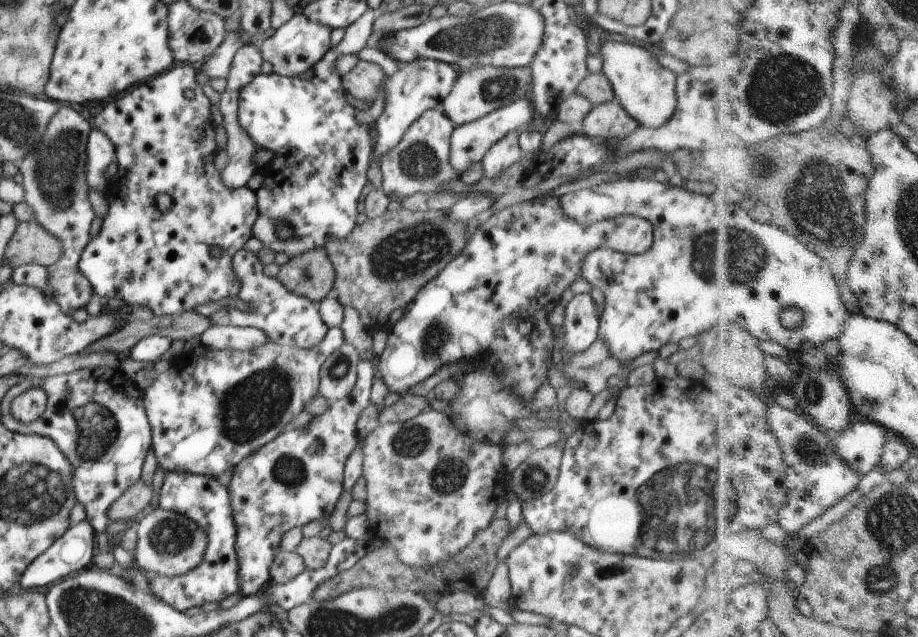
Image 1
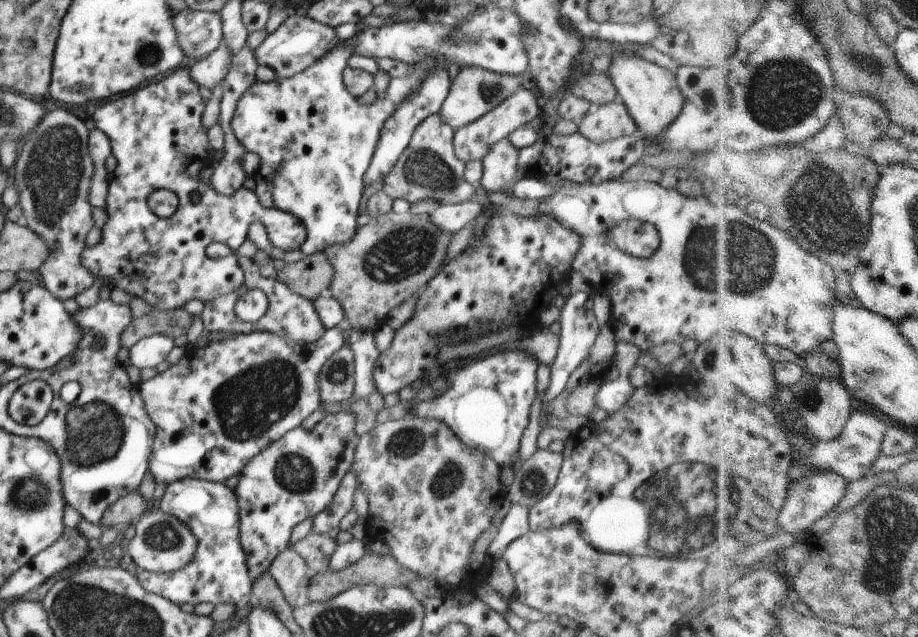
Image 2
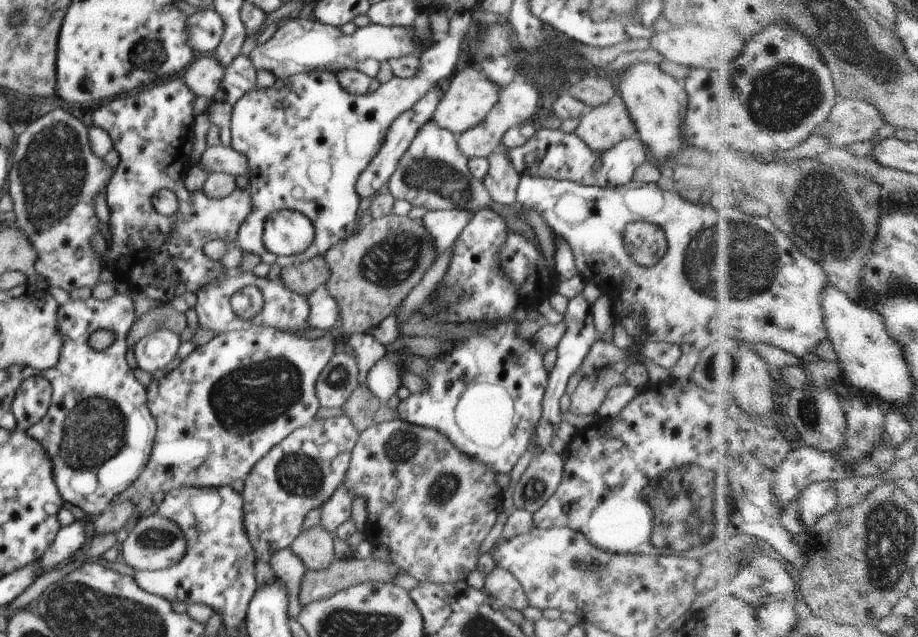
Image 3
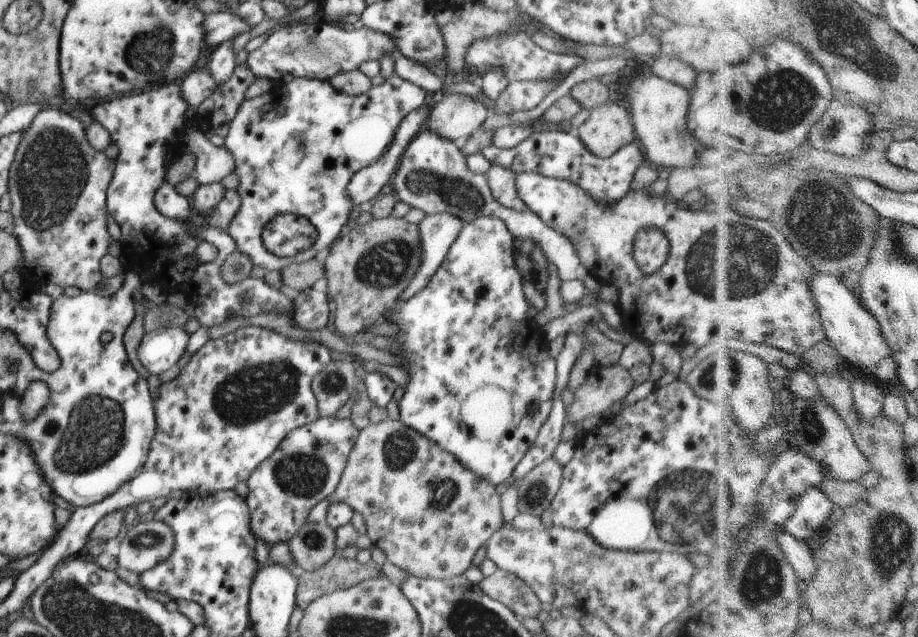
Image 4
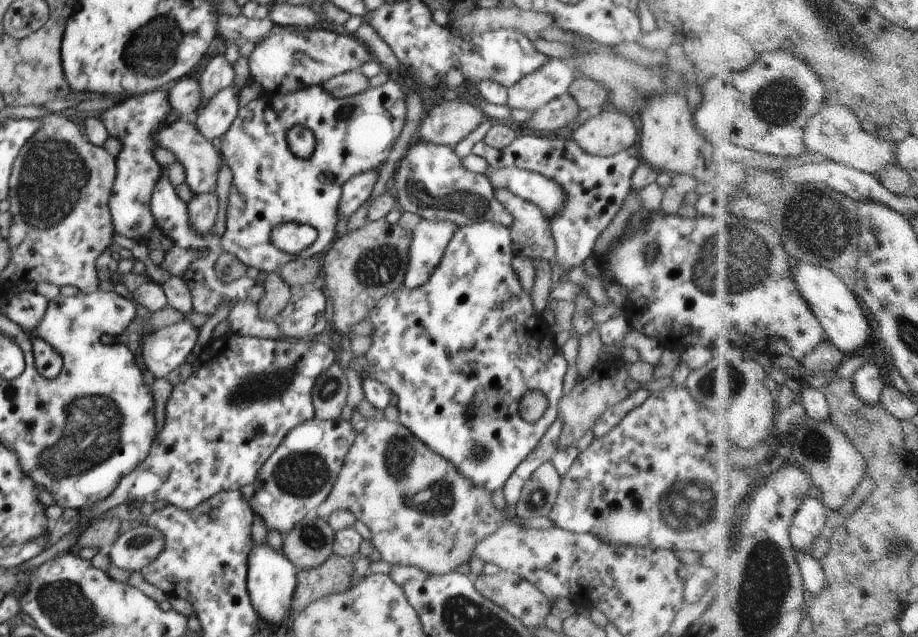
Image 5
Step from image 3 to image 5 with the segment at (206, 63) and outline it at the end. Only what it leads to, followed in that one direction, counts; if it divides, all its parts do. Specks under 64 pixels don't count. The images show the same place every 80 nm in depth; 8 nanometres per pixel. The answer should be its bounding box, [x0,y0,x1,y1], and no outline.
[169,77,203,122]

